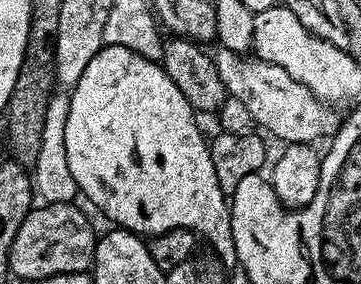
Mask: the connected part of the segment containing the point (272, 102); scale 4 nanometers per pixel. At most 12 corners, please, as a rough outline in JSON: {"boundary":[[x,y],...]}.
{"boundary":[[222,48],[213,59],[230,97],[283,144],[339,129],[285,68]]}

